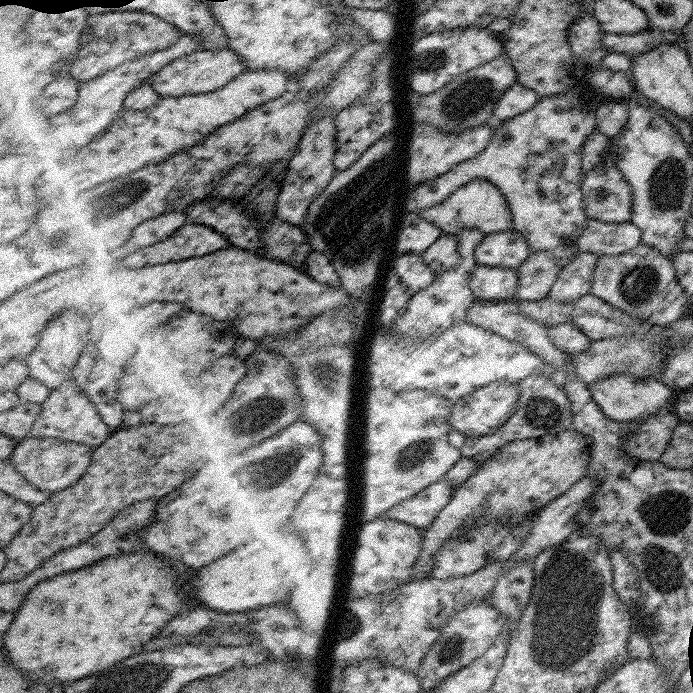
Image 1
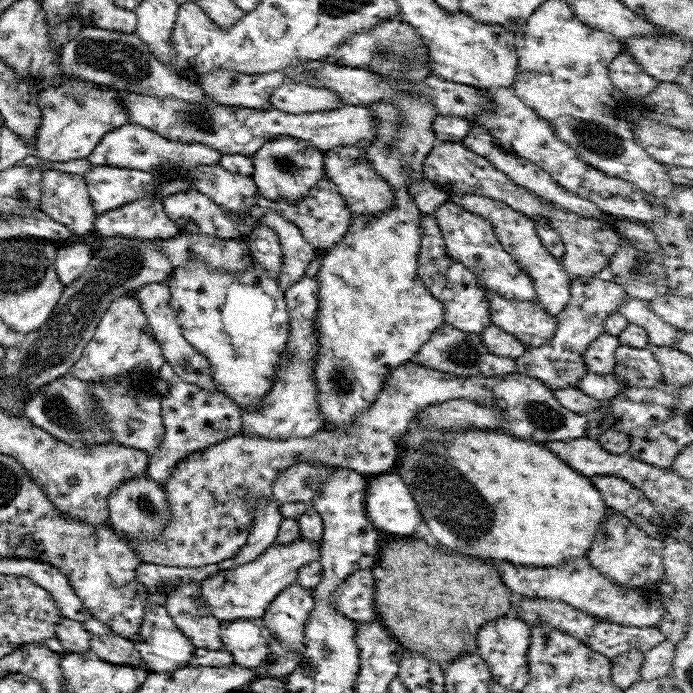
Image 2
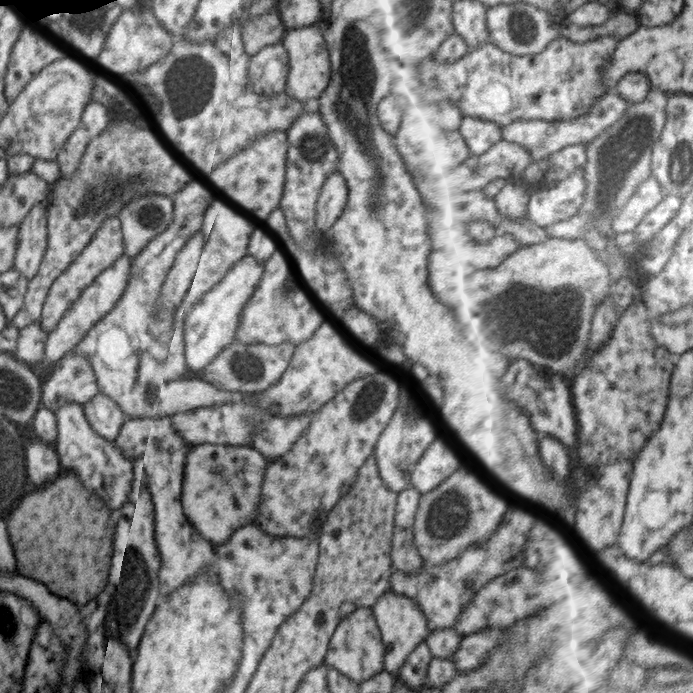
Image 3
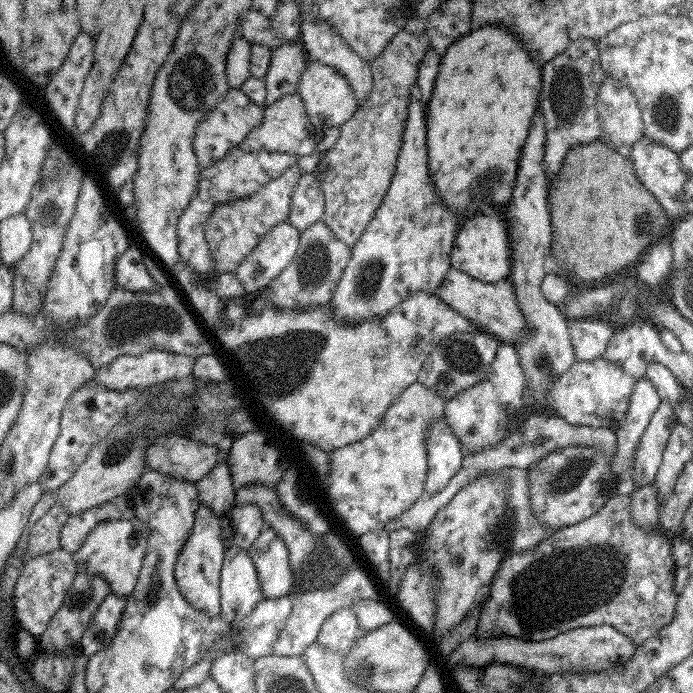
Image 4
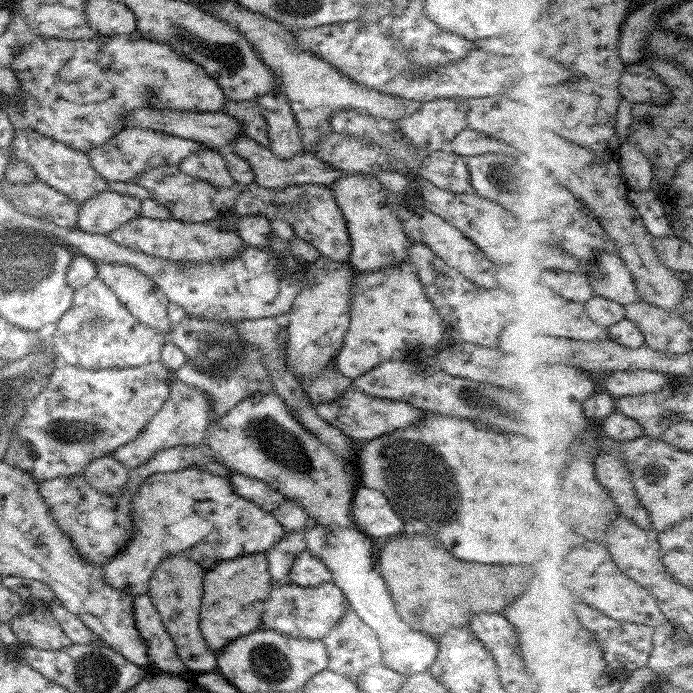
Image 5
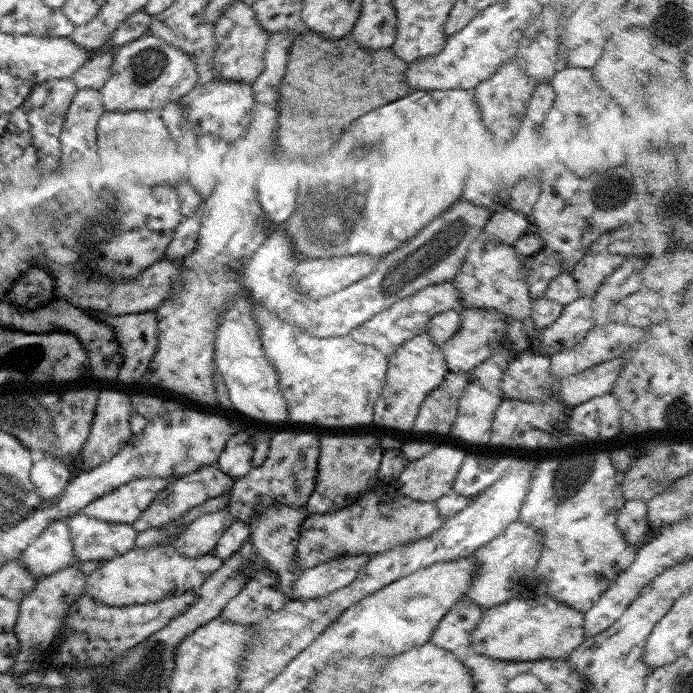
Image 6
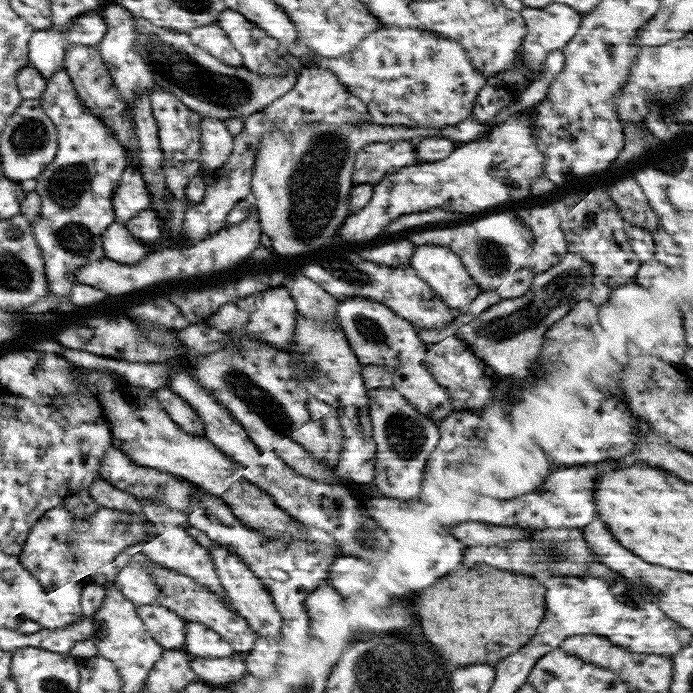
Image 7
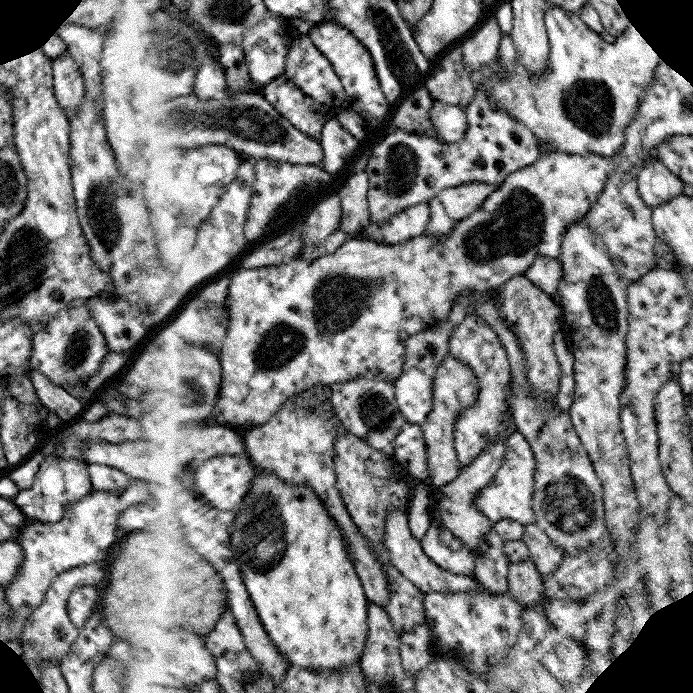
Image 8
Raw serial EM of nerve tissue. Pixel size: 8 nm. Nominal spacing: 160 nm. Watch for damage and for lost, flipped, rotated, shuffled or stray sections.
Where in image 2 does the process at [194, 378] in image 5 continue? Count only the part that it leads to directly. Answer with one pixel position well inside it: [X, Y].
[194, 419]

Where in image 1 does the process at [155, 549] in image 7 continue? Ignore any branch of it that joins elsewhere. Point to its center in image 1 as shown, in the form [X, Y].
[461, 688]

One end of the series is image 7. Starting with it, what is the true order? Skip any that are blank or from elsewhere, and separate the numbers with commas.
7, 3, 1, 4, 8, 2, 6, 5

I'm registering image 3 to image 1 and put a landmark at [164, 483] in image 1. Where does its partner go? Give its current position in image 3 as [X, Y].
[326, 535]

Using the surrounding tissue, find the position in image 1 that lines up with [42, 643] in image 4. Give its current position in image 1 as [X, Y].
[513, 46]

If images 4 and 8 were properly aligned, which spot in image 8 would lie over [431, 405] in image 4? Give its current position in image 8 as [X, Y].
[193, 335]

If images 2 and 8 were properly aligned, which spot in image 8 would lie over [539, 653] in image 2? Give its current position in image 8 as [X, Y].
[200, 677]

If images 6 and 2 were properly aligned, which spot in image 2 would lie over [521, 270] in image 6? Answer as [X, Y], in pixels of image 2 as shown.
[595, 368]

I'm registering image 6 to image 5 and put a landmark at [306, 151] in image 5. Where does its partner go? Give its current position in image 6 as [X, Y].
[301, 540]

